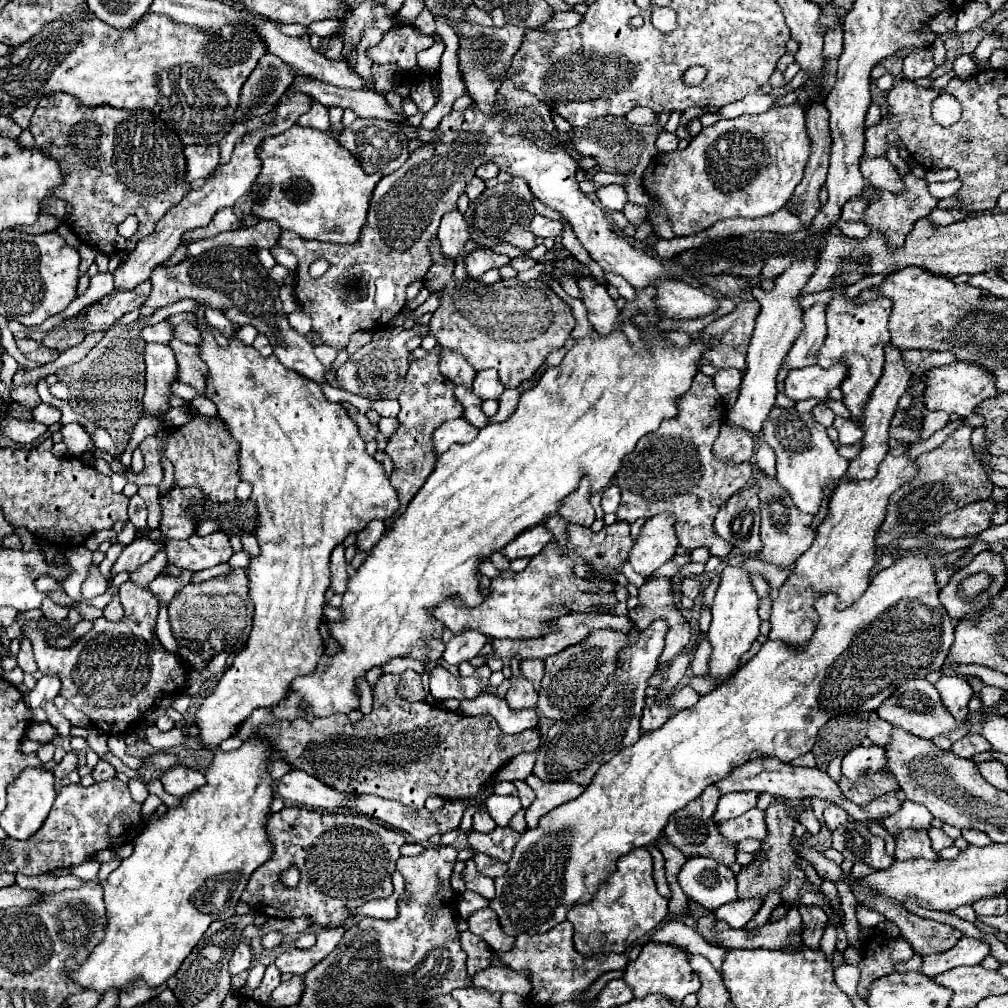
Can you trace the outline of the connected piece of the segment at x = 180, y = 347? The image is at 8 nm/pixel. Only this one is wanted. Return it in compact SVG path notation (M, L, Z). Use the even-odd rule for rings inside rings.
M174 340L170 346L174 348L174 354L178 360L178 380L204 392L208 368L200 360L200 348L194 344L184 344L180 340Z

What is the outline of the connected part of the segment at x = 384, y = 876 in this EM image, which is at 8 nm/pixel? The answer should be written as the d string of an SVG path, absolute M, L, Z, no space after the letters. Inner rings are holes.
M286 806L284 810L268 816L268 836L274 842L272 858L260 866L248 880L248 886L242 894L242 902L246 902L254 912L268 918L298 918L312 916L318 926L342 926L348 918L352 918L354 910L368 900L388 898L392 890L392 872L396 870L396 860L400 858L400 846L406 842L406 836L398 830L392 830L388 824L376 822L364 814L332 814L318 812L300 806ZM296 866L300 872L300 882L296 888L286 888L280 884L280 874Z

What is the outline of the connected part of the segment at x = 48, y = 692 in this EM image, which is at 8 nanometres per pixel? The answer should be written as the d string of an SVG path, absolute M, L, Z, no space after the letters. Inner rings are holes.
M42 676L36 684L36 688L32 692L28 692L28 706L40 708L40 704L44 700L52 700L56 698L60 692L60 678L58 676Z

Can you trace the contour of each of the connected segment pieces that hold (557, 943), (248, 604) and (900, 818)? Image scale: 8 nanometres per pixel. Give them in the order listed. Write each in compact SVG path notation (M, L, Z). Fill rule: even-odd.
M562 922L560 926L552 928L552 932L542 932L540 936L518 934L514 946L508 952L498 954L500 960L518 970L530 968L534 990L530 992L530 1000L536 1006L554 1006L558 1002L574 1000L574 994L580 994L590 988L590 984L608 970L622 970L628 964L624 954L606 954L606 956L582 956L572 946L572 924Z
M232 568L228 574L198 582L186 584L168 604L170 626L176 640L184 640L190 648L198 650L204 662L214 654L230 648L238 648L248 640L252 628L254 604L248 596L248 576L244 568Z
M904 800L900 806L900 812L896 812L896 816L886 818L884 826L896 838L900 832L904 832L908 828L914 828L914 830L928 828L928 824L932 820L934 820L934 816L928 812L928 808L924 808L924 804Z

